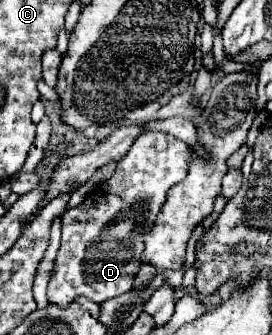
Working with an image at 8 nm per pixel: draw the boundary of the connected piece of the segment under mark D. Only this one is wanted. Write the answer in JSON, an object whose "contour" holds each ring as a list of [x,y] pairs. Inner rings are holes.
{"contour":[[[144,132],[142,136],[138,136],[128,154],[118,162],[112,178],[96,188],[94,194],[90,194],[80,206],[66,210],[62,220],[62,246],[58,250],[52,278],[48,284],[48,300],[56,306],[68,306],[70,302],[74,302],[74,298],[86,296],[100,304],[104,300],[130,292],[134,286],[134,274],[138,274],[140,256],[144,252],[144,234],[150,232],[150,226],[154,226],[154,218],[162,210],[170,186],[176,186],[186,178],[188,164],[190,146],[186,142],[164,132]],[[136,204],[144,204],[144,208],[136,212]],[[124,222],[126,226],[132,226],[132,230],[120,230],[118,224]]]}

